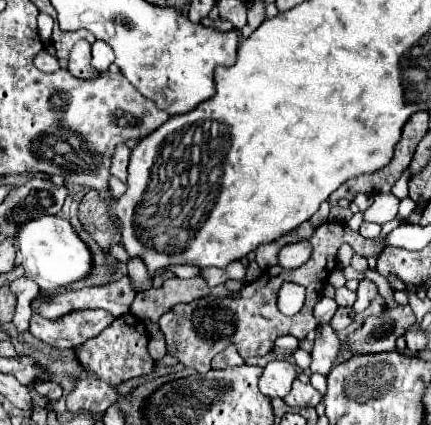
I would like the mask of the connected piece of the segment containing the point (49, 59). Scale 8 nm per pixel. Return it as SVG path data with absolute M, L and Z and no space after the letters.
M42 50L42 52L34 58L34 64L36 64L36 68L42 70L42 72L56 72L56 70L60 70L58 58L52 56L52 54L48 54L46 50Z

